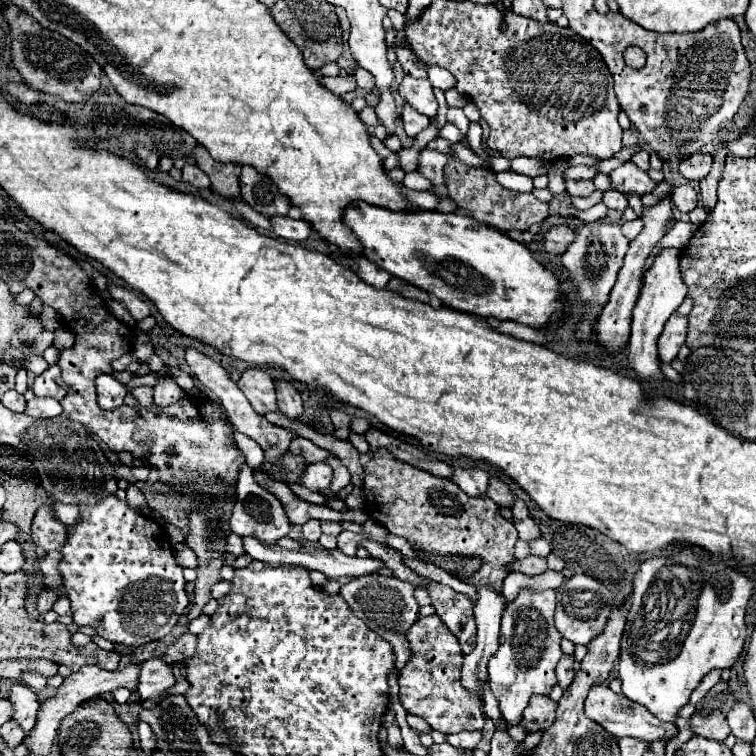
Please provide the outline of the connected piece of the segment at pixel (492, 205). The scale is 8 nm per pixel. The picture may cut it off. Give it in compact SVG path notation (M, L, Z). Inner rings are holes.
M450 158L447 164L447 195L457 203L457 207L469 215L473 215L479 223L491 225L501 231L527 231L531 225L541 223L549 215L547 203L535 199L531 193L515 193L511 189L505 189L503 185L493 179L493 173L485 169L485 177L481 169L469 167L456 158Z

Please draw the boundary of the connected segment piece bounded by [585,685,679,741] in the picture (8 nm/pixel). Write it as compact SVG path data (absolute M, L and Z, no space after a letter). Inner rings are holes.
M593 685L587 699L585 699L585 713L589 719L597 721L603 729L607 729L615 737L635 737L641 741L655 741L655 739L673 739L679 735L679 729L675 723L665 723L657 719L653 713L647 711L647 707L613 693L607 685Z

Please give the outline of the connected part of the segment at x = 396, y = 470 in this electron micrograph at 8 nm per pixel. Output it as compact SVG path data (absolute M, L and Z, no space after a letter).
M377 449L375 459L365 465L363 485L367 499L365 511L389 533L405 537L417 551L481 557L483 565L469 583L491 581L491 585L497 585L501 591L501 583L507 575L503 567L515 559L513 547L519 537L513 523L499 515L495 501L489 499L489 507L473 507L475 499L465 495L453 481L403 463L387 449Z

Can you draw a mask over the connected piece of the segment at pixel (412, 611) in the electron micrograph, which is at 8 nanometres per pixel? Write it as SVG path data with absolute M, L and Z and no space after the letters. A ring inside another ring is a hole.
M363 575L363 577L357 577L355 581L349 581L339 591L343 595L343 599L347 601L347 605L351 605L353 613L359 619L363 619L375 633L379 633L383 639L387 639L393 645L399 671L413 657L409 641L407 641L407 631L419 617L419 605L413 597L415 589L417 589L415 583L403 581L395 575L391 575L391 577L389 575Z

